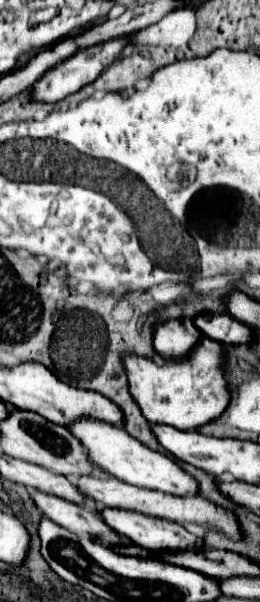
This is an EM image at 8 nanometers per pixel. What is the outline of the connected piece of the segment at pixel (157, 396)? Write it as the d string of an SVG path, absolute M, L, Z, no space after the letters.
M201 336L197 346L185 358L163 358L163 364L157 366L157 356L149 358L139 354L125 354L123 368L129 382L129 394L151 424L193 430L217 418L229 404L229 390L223 376L223 348L219 342L207 336Z

